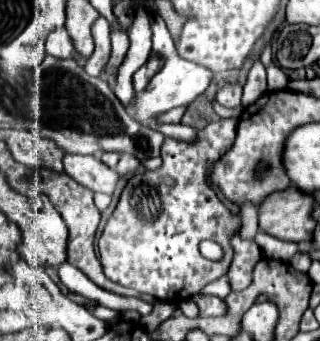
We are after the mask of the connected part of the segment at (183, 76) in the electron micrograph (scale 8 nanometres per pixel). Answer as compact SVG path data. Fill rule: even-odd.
M154 16L154 20L152 20L152 32L154 32L152 50L164 56L164 68L150 80L148 90L136 92L136 96L134 96L132 104L130 104L132 118L138 120L140 124L144 124L146 120L156 118L156 116L160 116L160 114L164 114L164 112L168 112L172 108L188 106L196 96L200 96L208 88L208 84L212 80L212 72L208 68L202 68L202 66L198 66L194 62L188 62L188 60L184 60L184 58L180 58L176 54L170 32L168 32L168 28L166 28L166 24L164 24L164 20L160 16Z

